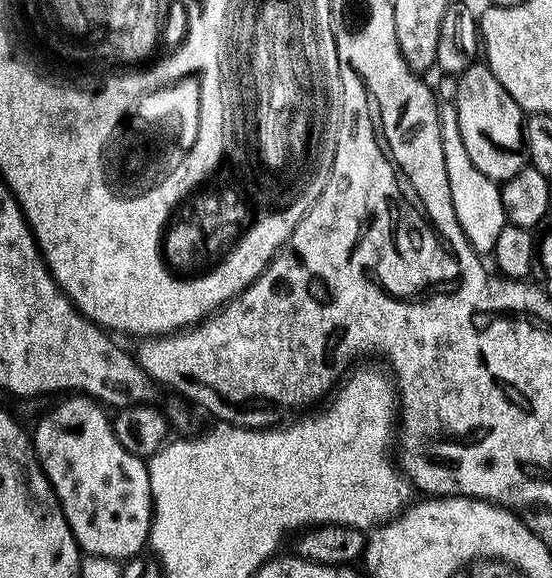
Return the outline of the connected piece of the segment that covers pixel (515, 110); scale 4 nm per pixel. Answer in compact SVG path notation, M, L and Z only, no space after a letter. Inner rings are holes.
M486 63L469 65L463 73L457 74L458 86L452 100L456 115L460 115L460 135L472 163L484 171L488 179L507 181L516 171L527 168L526 138L524 136L524 112L516 99L501 85Z

